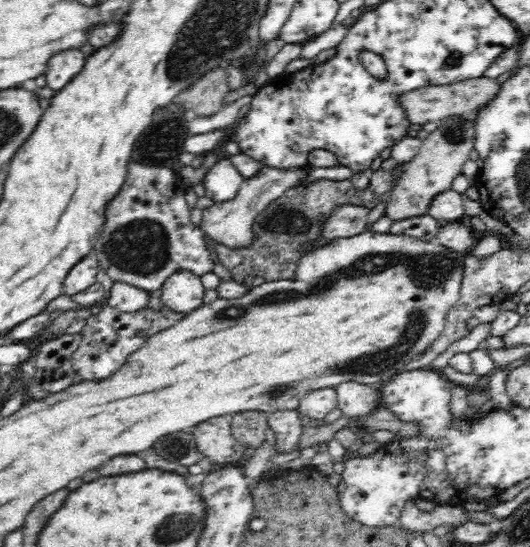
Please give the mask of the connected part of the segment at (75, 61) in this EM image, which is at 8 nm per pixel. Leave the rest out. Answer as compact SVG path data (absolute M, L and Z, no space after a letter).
M61 50L59 54L53 54L51 62L45 70L45 80L51 90L58 91L71 80L71 76L83 68L85 54L81 50Z

